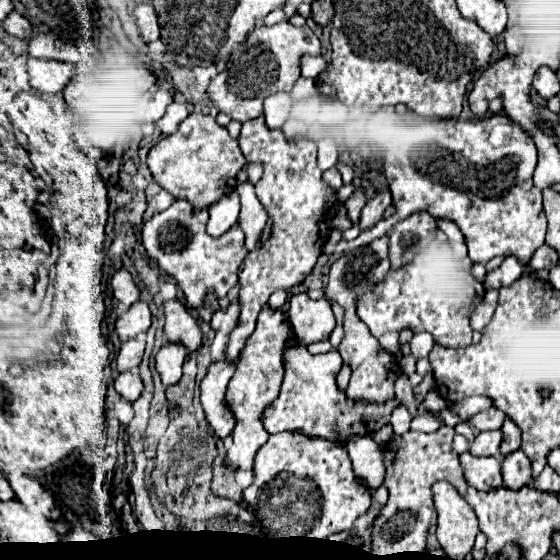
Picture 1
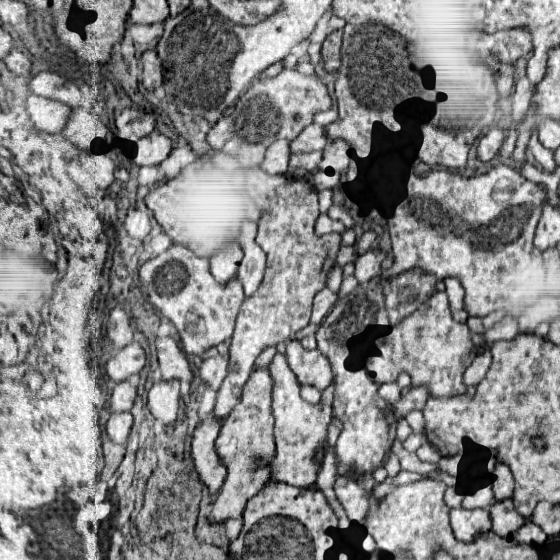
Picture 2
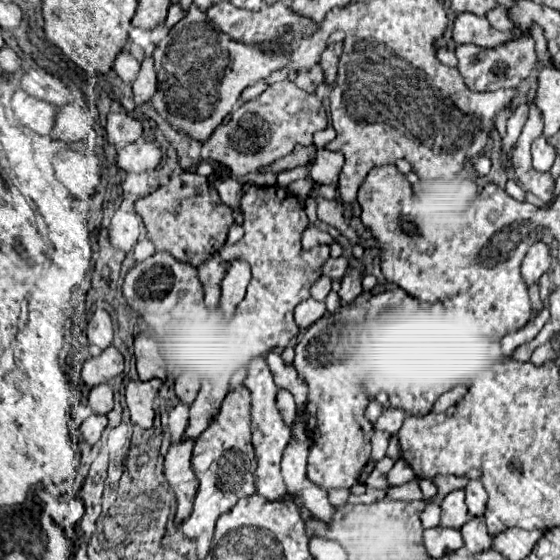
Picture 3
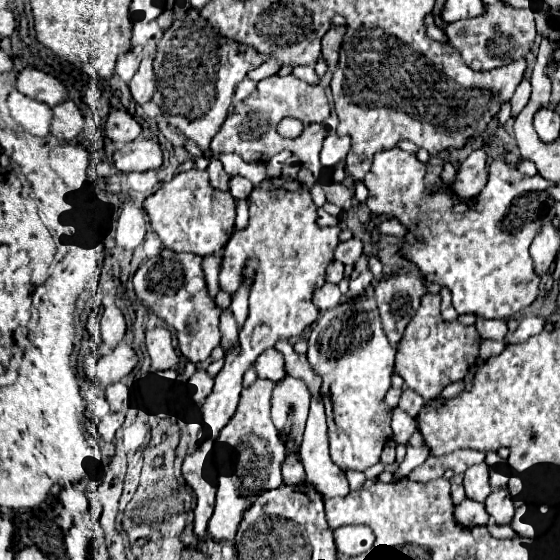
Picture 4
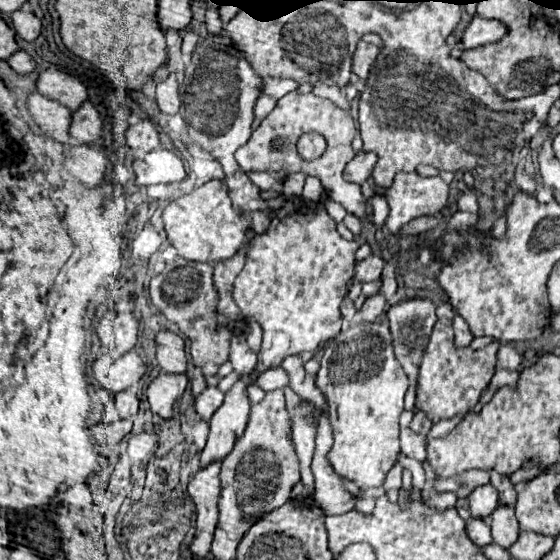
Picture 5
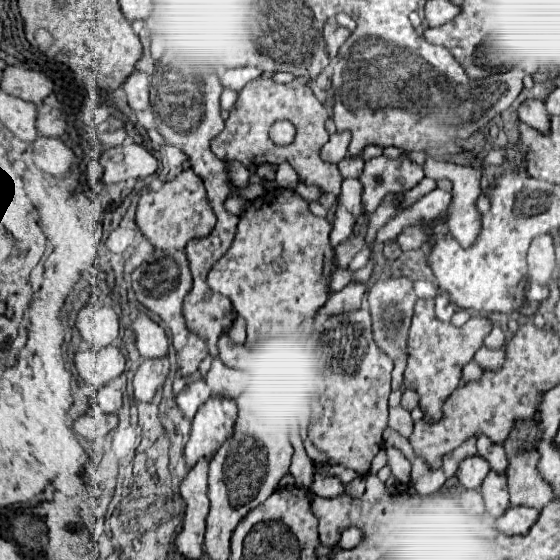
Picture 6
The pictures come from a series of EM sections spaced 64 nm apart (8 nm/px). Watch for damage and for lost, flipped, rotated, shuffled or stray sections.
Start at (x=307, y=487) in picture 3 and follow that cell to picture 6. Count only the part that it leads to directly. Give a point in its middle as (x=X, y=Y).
(x=325, y=487)

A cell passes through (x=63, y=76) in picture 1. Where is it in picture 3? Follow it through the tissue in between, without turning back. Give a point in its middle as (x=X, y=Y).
(x=39, y=116)

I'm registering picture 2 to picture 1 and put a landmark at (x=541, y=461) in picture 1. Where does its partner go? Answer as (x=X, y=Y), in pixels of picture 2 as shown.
(x=534, y=516)

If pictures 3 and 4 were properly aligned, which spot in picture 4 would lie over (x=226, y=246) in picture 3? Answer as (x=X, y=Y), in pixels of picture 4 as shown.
(x=237, y=237)

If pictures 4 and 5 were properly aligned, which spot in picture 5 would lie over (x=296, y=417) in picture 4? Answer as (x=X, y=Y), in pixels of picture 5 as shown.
(x=307, y=433)

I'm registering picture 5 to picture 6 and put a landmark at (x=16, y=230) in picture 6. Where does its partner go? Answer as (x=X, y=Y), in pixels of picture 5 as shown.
(x=37, y=232)

